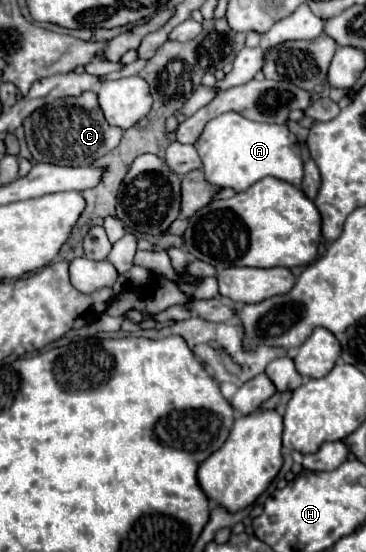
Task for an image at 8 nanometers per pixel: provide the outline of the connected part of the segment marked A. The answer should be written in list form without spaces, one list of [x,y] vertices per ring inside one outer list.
[[[226,112],[204,126],[194,148],[202,160],[204,178],[218,188],[234,188],[236,192],[242,192],[266,176],[300,186],[304,176],[300,142],[286,124],[254,122],[238,112]]]

